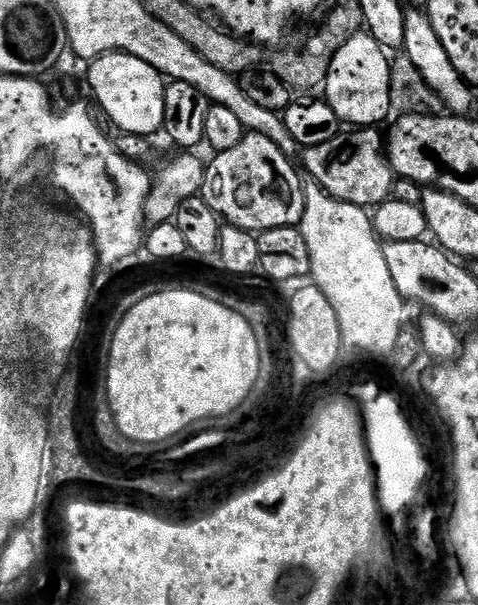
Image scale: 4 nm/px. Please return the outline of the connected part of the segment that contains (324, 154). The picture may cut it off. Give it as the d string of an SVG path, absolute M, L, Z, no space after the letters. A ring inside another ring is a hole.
M359 128L354 132L340 133L338 138L329 140L329 144L306 147L301 154L305 174L307 169L306 177L342 202L364 208L380 206L392 197L397 175L385 153L384 135L379 132L375 128Z

